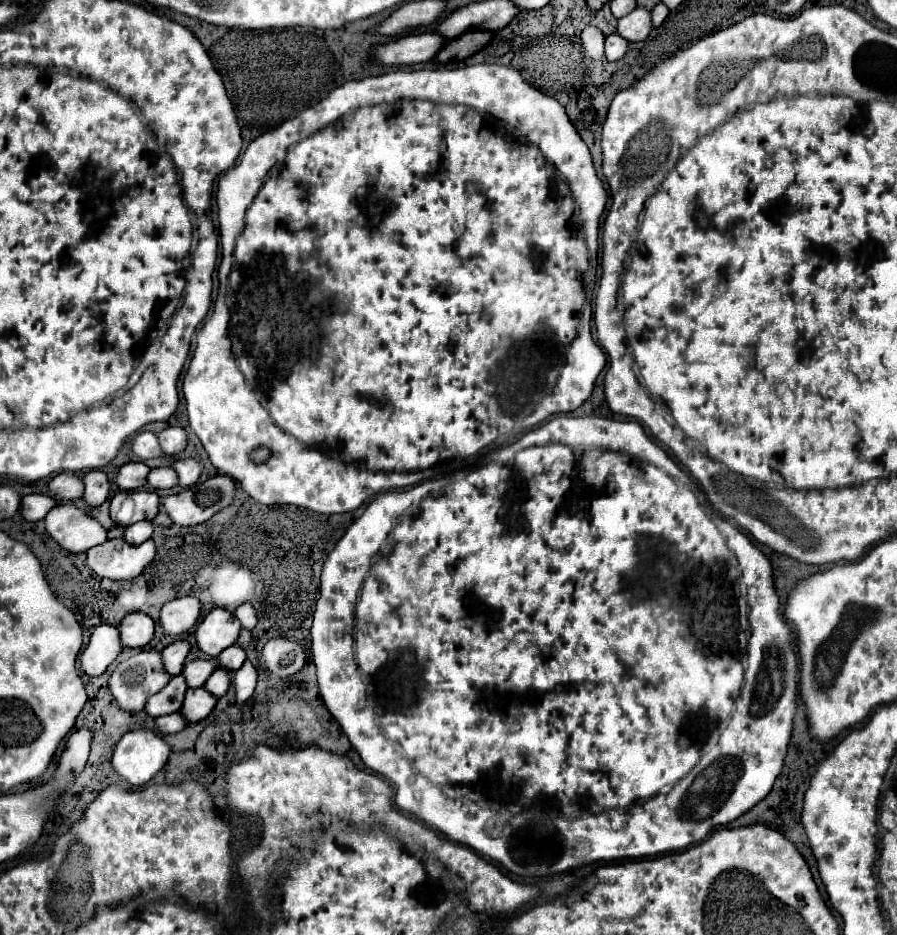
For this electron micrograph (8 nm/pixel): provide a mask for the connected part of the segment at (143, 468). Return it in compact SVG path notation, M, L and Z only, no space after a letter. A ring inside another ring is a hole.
M125 463L117 477L115 477L115 483L119 489L123 491L135 491L135 489L141 489L147 485L147 475L149 475L149 467L145 463Z

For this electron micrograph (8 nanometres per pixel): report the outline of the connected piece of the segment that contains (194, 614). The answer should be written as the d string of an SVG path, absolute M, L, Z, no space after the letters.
M195 595L179 597L163 605L159 625L167 635L181 635L187 633L199 619L201 603Z

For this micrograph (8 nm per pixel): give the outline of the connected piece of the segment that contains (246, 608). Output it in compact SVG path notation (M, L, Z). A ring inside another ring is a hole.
M245 603L245 605L237 607L233 615L239 619L239 623L241 623L241 627L243 627L243 629L253 629L253 627L257 625L257 615L255 615L255 609L253 609L249 603Z

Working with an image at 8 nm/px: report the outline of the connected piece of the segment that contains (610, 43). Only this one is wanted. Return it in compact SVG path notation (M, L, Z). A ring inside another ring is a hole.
M613 33L605 39L605 59L607 61L619 61L625 55L625 51L627 51L627 41L621 35Z

